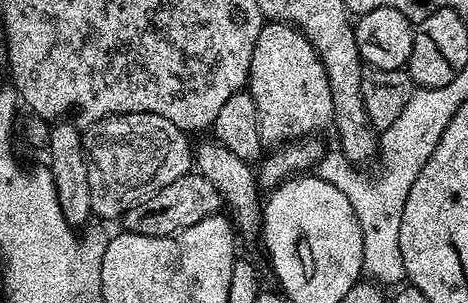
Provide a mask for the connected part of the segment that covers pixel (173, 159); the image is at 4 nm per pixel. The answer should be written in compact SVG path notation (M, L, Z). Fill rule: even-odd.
M108 114L82 131L89 164L91 213L97 219L122 219L129 208L137 208L173 180L192 173L193 142L173 120L152 114Z

